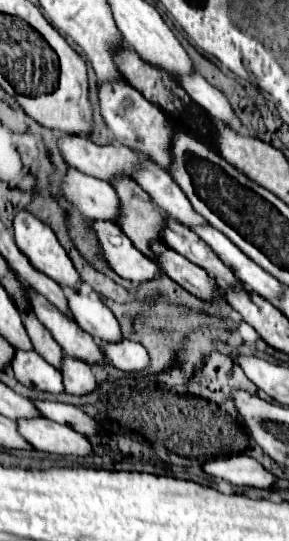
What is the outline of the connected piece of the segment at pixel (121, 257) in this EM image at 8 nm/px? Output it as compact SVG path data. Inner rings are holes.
M92 221L92 231L100 243L100 251L104 261L124 279L140 283L144 279L156 277L160 267L140 253L128 237L124 237L122 229L116 223L110 221Z

